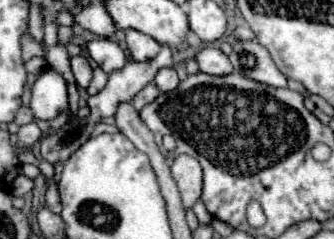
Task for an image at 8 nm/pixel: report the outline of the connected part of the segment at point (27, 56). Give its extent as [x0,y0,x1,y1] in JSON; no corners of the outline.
[21,34,47,60]

